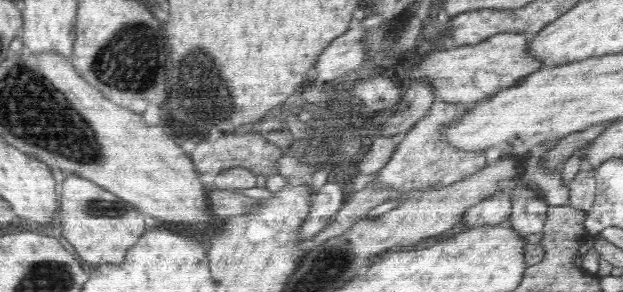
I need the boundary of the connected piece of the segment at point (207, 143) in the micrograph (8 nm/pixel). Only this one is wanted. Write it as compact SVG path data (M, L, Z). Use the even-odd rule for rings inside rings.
M251 130L219 134L217 137L209 136L195 143L195 150L189 154L199 174L210 172L217 174L230 168L245 168L267 178L273 174L279 174L277 169L279 158L283 158L283 148L265 140L259 133Z

